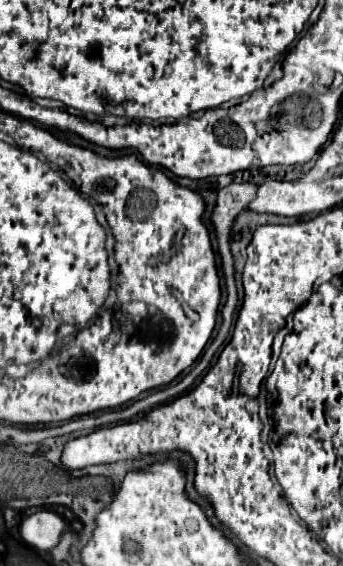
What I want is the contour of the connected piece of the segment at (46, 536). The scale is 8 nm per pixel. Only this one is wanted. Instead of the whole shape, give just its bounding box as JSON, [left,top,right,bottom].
[20,510,68,550]

